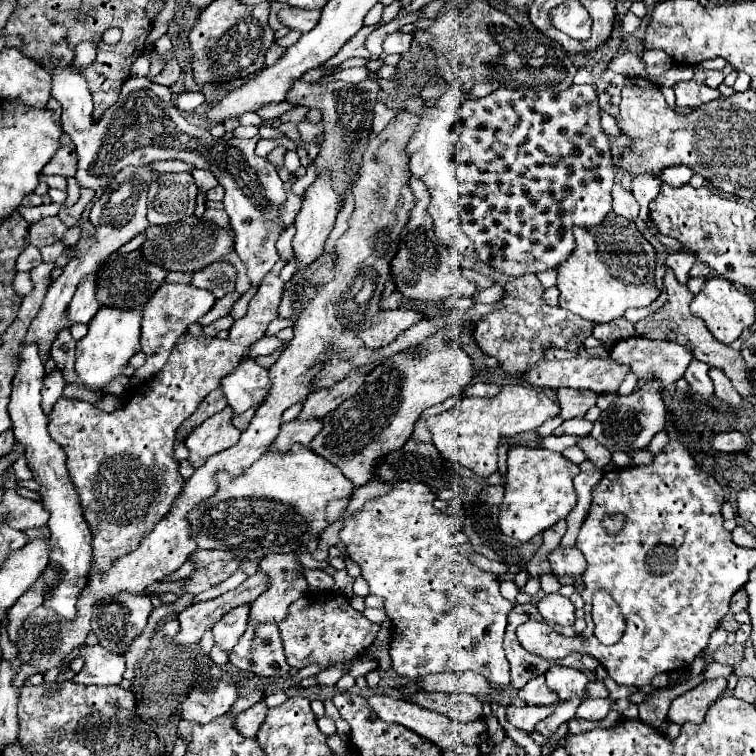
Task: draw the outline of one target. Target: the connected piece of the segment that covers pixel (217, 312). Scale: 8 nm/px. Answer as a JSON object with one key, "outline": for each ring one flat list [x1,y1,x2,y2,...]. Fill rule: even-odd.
{"outline":[[232,291,232,293,224,295,222,299,218,299,218,301,214,303,214,307,212,307,204,317,200,317,200,319,198,319,198,323,200,323,202,327,206,327,206,325,210,325,212,321,216,321,216,319,220,319,220,317,228,315,228,313,230,313,230,309,232,309,232,305,234,305,238,299,240,299,240,295,238,295,236,291]]}

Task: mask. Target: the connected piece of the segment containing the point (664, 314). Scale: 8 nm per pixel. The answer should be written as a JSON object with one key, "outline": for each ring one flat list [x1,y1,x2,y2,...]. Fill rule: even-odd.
{"outline":[[666,267,666,275,664,275,664,289,666,289,666,295,668,295,666,303,654,315,634,323,636,335,646,337,646,339,664,339,664,341,672,341,672,343,678,343,678,345,686,347,696,359,704,361,710,367,722,369,726,373,726,377,734,383,738,393,744,399,748,399,752,395,752,389,750,389,750,383,746,379,746,365,744,365,744,359,742,359,740,351,736,351,728,345,722,345,718,339,714,339,712,333,706,329,706,323,700,317,694,317,690,313,690,303,694,299,694,293,686,285,680,285,676,281,674,273,668,267]]}

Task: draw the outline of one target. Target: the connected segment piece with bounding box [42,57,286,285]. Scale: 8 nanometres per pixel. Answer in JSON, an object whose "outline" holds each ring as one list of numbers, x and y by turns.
{"outline":[[50,57,42,67,52,77,52,97,62,105,62,131,68,133,76,145,78,171,74,177,80,187,102,191,122,167,148,165,162,159,182,159,196,169,212,171,224,187,222,203,234,231,234,251,246,263,252,285,262,281,280,259,274,245,282,233,278,209,286,201,286,191,278,171,264,157,254,153,256,139,214,139,206,129,188,123,180,115,168,87,156,85,146,77,130,77,122,85,120,103,94,121,90,91,80,67,72,63,64,65,58,57]]}

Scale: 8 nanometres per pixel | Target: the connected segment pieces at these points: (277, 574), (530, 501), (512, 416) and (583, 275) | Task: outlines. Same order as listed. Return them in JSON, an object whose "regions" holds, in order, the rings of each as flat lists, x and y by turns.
{"regions":[[[290,553,288,555,268,555,260,561,258,571,262,571,270,577,270,587,250,605,250,623,262,623,262,621,278,623,288,615,290,605,310,591,306,579,302,575,302,565]],[[514,447,508,453,508,483,504,503,500,505,500,529,502,533,530,541,558,519,568,517,576,507,576,489,572,479,578,475,578,465,562,457,560,453,540,447]],[[506,385,494,397,464,397,452,409,428,417,426,425,432,433,432,443,450,461,472,469,476,475,490,477,498,469,498,441,504,435,516,435,540,427,546,419,560,413,558,403,544,391,526,385]],[[606,217,602,223,584,229,574,227,576,247,562,265,558,265,560,307,568,309,592,323,608,323,622,317,630,307,646,307,656,297,654,247,644,239,634,221,624,217]]]}

